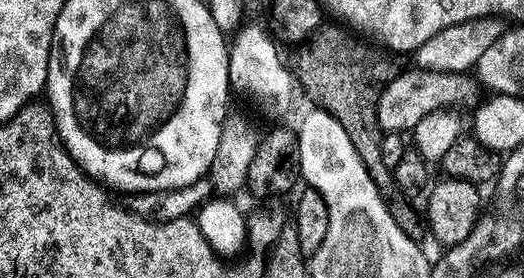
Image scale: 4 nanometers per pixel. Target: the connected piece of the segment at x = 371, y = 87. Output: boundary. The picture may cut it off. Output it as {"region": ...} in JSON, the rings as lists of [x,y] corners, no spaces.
{"region":[[[339,28],[325,29],[312,42],[311,49],[300,58],[299,72],[297,70],[298,83],[302,91],[303,88],[307,91],[307,96],[315,103],[312,105],[316,109],[328,112],[330,116],[337,118],[337,122],[341,122],[341,126],[345,126],[345,134],[349,134],[353,142],[353,150],[357,150],[361,162],[369,170],[369,178],[373,178],[389,214],[393,214],[393,222],[401,226],[403,233],[428,258],[435,258],[435,255],[438,257],[441,252],[438,239],[429,230],[424,217],[415,211],[413,205],[399,189],[395,173],[391,168],[387,169],[387,156],[383,153],[385,135],[378,122],[378,106],[383,92],[396,78],[397,71],[386,60],[388,57],[382,51],[356,38],[350,31]]]}

